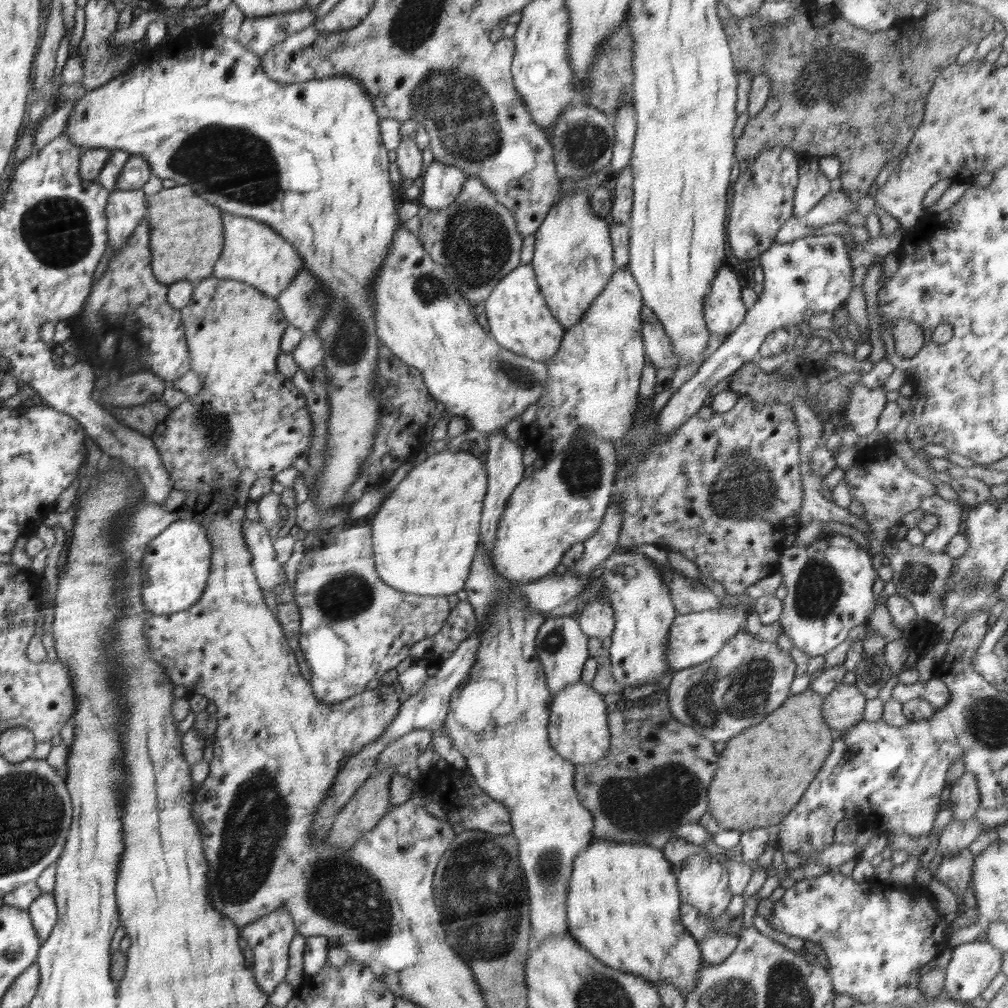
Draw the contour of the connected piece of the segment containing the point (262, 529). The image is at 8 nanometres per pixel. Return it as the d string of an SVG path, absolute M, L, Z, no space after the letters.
M244 517L241 532L252 555L252 566L260 590L275 592L285 573L282 564L276 560L274 542L270 539L269 530L260 521L252 522Z

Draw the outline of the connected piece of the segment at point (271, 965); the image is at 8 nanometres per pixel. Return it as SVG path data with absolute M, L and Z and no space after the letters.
M284 908L271 912L241 928L242 939L246 940L254 953L254 977L257 986L268 996L285 980L289 969L289 946L296 933L294 920Z

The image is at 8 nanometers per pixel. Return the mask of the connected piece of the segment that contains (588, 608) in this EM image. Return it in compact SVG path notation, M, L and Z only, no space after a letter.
M606 599L593 600L582 609L577 621L586 636L604 640L613 633L615 612Z

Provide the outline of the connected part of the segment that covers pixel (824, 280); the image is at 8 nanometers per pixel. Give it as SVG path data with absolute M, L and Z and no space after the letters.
M826 234L812 235L809 237L794 240L794 242L780 244L774 241L768 250L764 251L758 258L758 265L762 267L764 272L763 291L756 299L756 302L747 309L746 316L742 320L742 324L729 334L727 339L720 347L708 356L698 371L690 380L682 384L680 388L671 396L668 402L662 408L656 422L656 433L668 433L683 424L686 424L688 418L695 415L704 404L704 400L708 398L708 394L718 382L722 382L724 378L736 372L742 365L756 360L758 358L761 344L764 342L766 335L778 329L786 329L788 326L799 326L799 322L808 324L810 316L817 312L827 311L835 312L846 302L852 290L853 267L850 264L850 251L846 247L844 235Z

